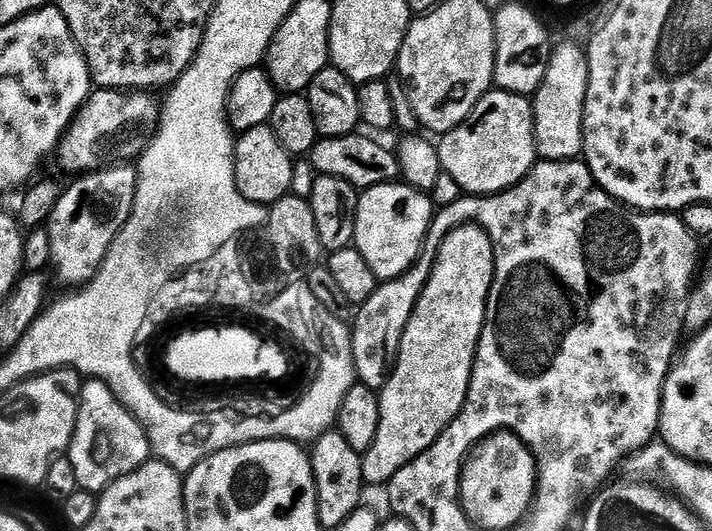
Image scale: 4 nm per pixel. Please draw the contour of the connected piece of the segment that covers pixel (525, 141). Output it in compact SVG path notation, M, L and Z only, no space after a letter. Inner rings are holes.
M490 90L477 104L470 115L454 130L439 137L440 166L445 177L448 176L470 196L497 196L508 188L515 187L528 177L528 171L538 162L536 155L536 123L532 113L532 100L513 92Z

